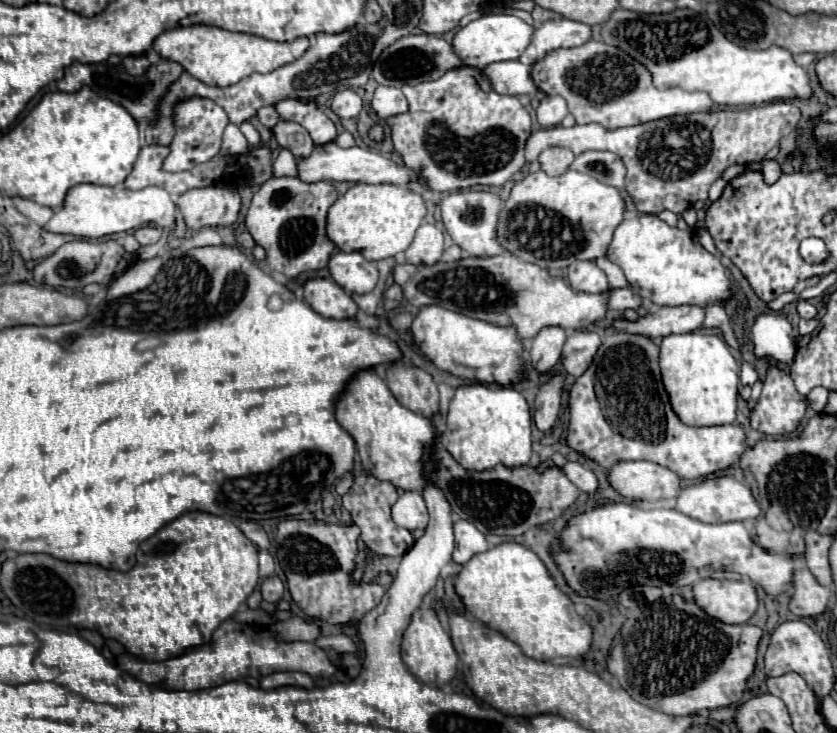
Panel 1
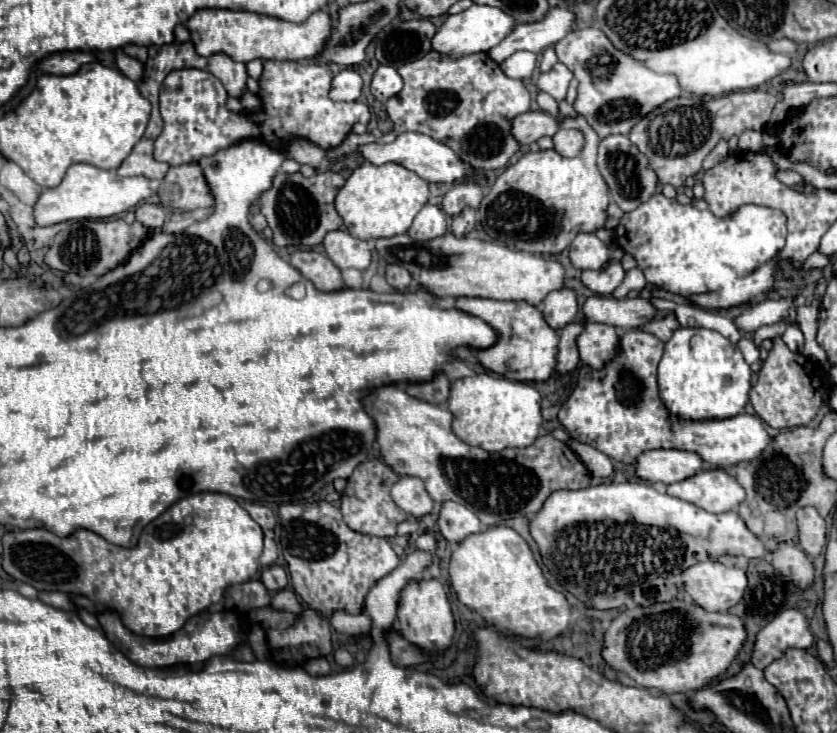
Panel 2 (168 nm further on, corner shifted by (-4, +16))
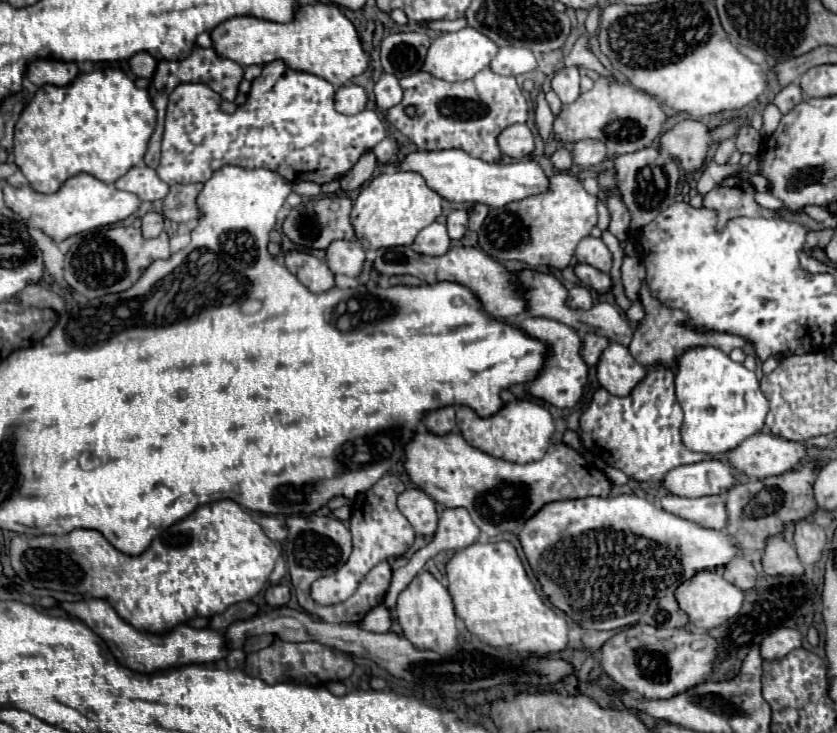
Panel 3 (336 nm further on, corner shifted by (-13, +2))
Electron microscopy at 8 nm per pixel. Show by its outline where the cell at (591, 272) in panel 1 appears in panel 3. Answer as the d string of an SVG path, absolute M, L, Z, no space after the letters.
M593 236L583 238L575 250L575 256L579 262L591 264L605 274L609 274L611 270L611 252L601 238L593 238Z

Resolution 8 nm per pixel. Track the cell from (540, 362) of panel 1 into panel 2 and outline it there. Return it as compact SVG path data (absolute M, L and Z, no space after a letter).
M572 288L550 292L542 308L544 320L554 330L562 330L566 324L572 324L576 318L576 312L578 312L578 304L576 304L576 294Z

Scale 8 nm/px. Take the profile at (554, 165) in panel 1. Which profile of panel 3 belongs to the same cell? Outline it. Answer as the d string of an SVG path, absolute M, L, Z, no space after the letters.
M581 140L573 146L573 162L581 168L599 166L607 158L607 146L599 140Z

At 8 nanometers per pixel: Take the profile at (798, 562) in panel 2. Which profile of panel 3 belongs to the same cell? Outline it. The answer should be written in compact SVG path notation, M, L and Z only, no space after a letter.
M771 536L763 548L763 570L769 576L801 576L803 564L799 562L795 548L781 536Z

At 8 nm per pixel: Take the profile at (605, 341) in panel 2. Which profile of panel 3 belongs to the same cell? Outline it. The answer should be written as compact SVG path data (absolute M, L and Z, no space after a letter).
M611 342L607 350L603 350L601 360L597 364L597 380L599 384L615 396L627 396L631 390L647 376L647 370L635 362L629 348Z

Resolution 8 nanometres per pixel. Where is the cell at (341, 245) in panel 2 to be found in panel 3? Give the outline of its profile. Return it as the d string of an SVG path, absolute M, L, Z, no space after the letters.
M335 240L325 250L327 264L333 274L359 276L365 262L365 250L357 240Z

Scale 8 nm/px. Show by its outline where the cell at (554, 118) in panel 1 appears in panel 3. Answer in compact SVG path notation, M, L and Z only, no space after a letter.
M565 66L561 70L557 70L557 74L551 80L551 88L557 92L557 96L561 98L561 102L569 104L575 102L579 92L579 68L577 66Z

